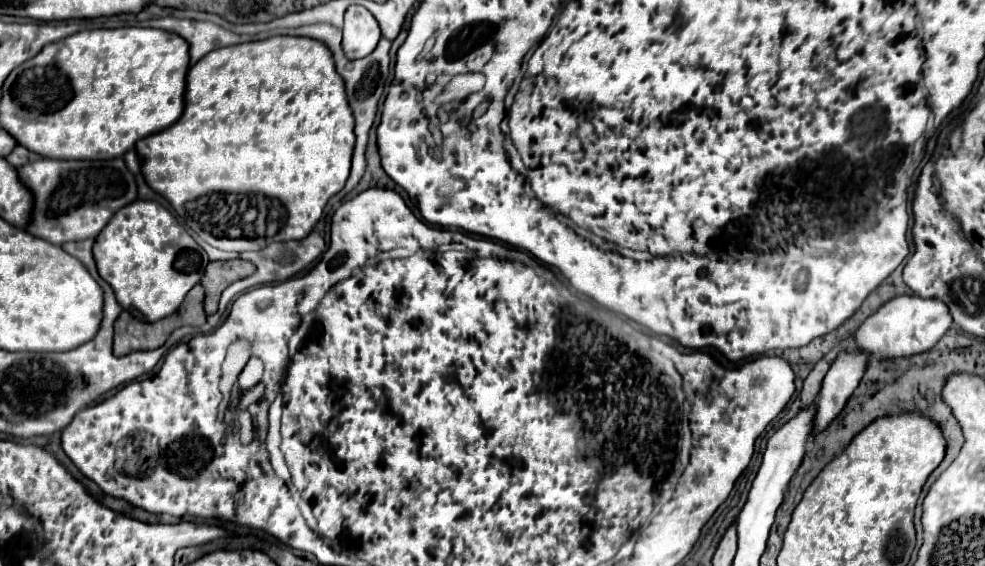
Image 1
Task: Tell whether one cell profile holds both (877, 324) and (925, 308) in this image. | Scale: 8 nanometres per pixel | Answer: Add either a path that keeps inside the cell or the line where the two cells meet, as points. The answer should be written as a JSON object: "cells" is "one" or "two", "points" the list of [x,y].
{"cells":"one","points":[[911,322]]}

